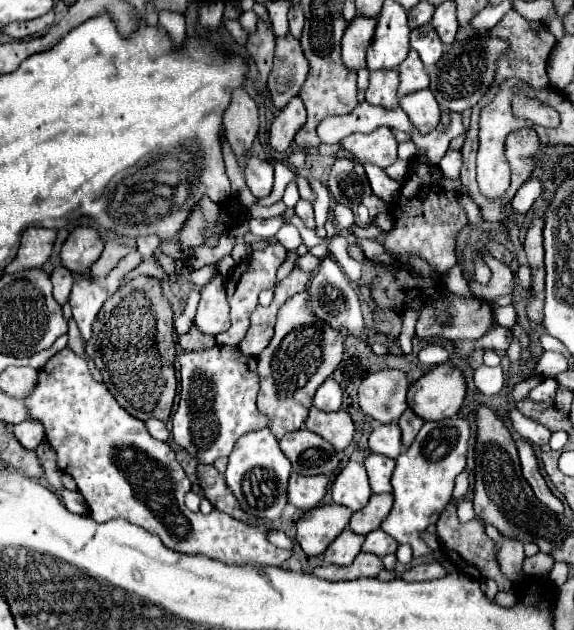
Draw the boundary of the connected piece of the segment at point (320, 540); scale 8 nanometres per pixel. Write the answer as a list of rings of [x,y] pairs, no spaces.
[[[325,504],[305,512],[297,520],[297,542],[307,556],[323,554],[329,544],[349,526],[353,510],[339,504]]]

